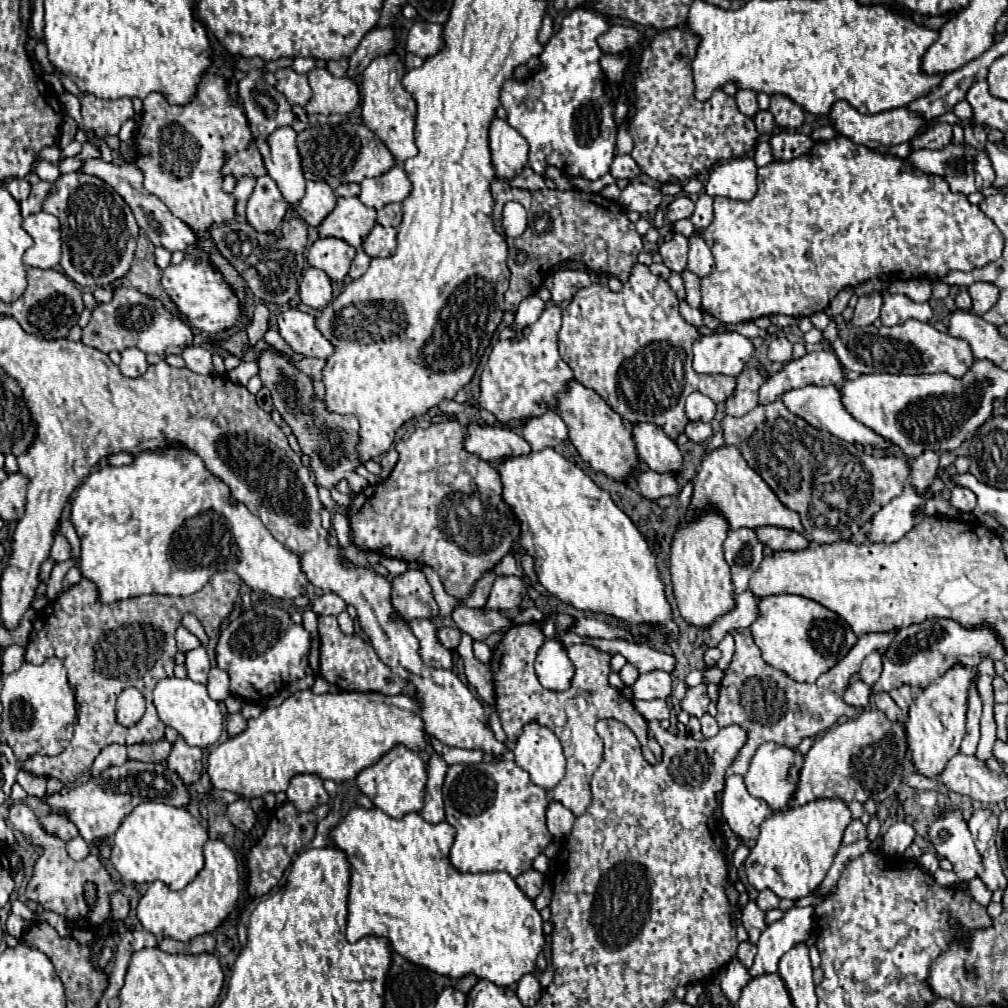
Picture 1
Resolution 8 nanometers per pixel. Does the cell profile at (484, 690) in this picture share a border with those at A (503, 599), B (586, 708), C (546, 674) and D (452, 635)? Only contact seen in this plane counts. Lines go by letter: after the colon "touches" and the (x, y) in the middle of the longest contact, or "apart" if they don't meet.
A: apart
B: touches (493, 685)
C: apart
D: touches (459, 642)

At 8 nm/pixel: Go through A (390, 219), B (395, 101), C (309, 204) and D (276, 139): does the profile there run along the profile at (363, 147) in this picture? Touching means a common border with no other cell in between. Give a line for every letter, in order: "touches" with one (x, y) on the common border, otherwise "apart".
A: apart
B: touches (380, 140)
C: touches (321, 181)
D: touches (301, 158)

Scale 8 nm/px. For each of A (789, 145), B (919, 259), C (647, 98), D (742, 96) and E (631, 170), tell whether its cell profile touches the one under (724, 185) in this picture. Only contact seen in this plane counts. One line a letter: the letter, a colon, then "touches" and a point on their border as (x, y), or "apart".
A: apart
B: touches (742, 199)
C: touches (724, 161)
D: apart
E: apart

